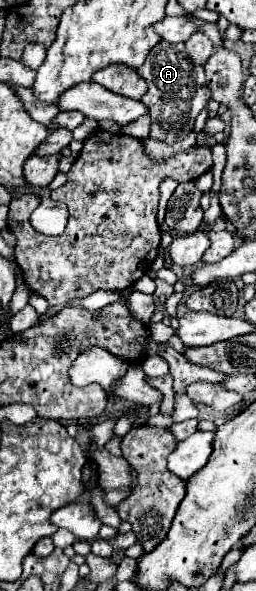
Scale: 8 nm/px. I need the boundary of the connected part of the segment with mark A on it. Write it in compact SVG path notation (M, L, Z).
M159 41L137 71L149 85L147 95L143 95L141 99L149 107L151 115L149 139L157 139L167 145L185 139L193 131L195 117L205 109L207 101L211 99L211 93L205 85L203 67L195 67L183 47L183 43Z

